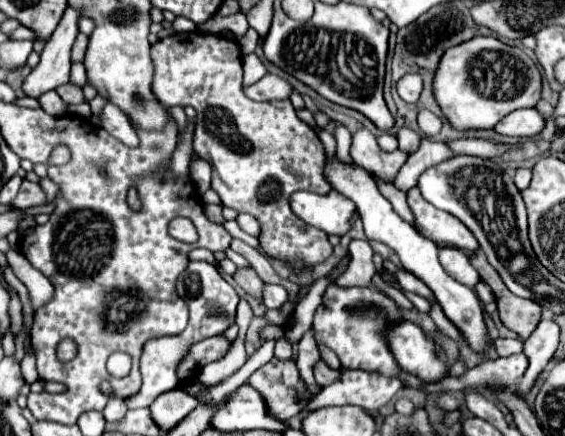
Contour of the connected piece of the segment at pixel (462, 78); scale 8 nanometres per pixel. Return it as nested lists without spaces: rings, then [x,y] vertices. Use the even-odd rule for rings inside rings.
[[[476,36],[444,52],[440,70],[436,70],[434,94],[444,116],[458,130],[494,128],[510,112],[536,106],[542,96],[542,74],[522,48],[508,46],[498,38]]]

